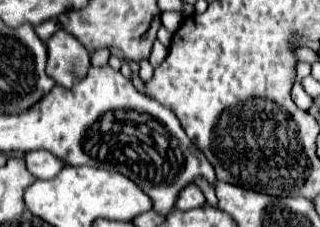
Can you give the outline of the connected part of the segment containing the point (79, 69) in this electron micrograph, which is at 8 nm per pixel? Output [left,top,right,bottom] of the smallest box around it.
[46,30,90,88]

